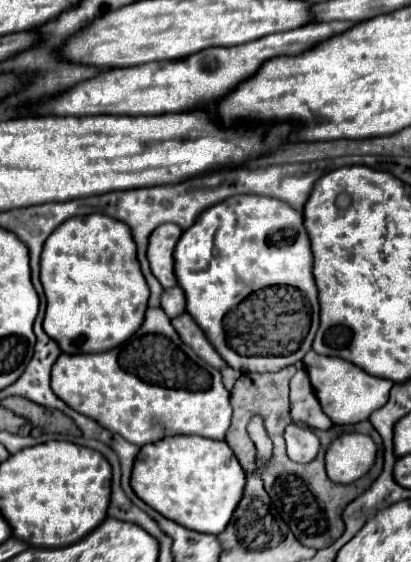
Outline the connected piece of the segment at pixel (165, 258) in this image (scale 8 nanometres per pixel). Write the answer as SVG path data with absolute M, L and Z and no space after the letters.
M162 224L150 236L150 244L148 244L150 268L164 288L172 288L178 284L174 274L172 252L180 236L182 236L182 230L176 224Z

